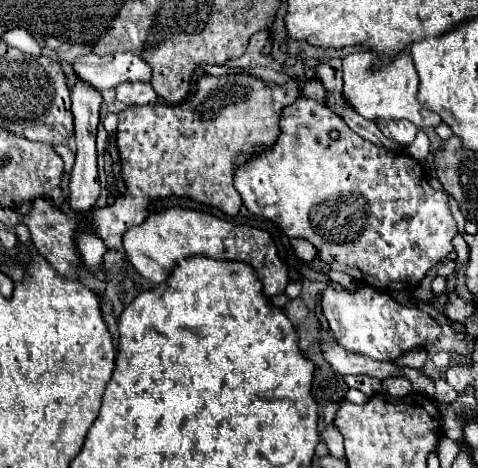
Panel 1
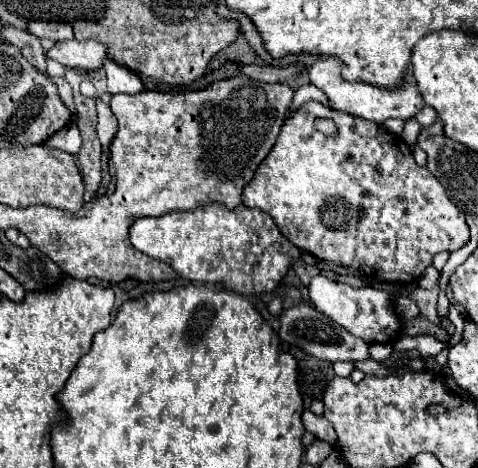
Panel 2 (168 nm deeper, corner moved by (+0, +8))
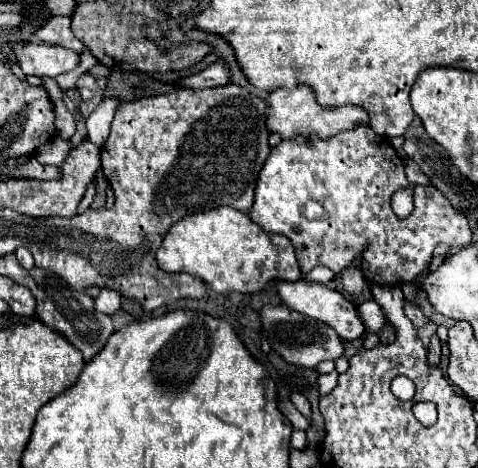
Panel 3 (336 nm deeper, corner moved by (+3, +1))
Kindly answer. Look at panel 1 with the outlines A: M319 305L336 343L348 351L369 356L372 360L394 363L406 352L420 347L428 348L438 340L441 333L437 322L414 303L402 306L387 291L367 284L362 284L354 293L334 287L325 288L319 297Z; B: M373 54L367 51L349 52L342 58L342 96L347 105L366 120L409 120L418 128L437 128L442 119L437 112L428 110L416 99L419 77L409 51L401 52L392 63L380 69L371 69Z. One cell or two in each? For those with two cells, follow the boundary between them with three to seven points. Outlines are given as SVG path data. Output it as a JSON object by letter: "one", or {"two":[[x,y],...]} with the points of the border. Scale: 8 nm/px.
{"A":"one","B":"one"}

